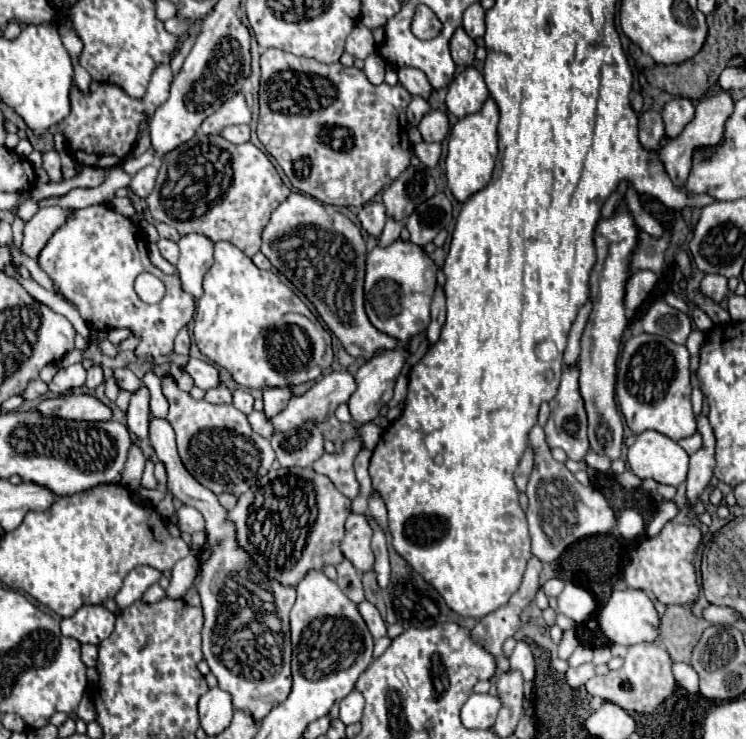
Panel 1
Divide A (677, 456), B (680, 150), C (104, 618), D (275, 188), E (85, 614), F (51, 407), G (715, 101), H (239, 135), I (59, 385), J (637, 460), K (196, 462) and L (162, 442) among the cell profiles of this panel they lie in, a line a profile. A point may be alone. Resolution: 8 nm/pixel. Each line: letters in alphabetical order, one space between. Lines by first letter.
A J
B G
C E
D
F
H
I
K
L

